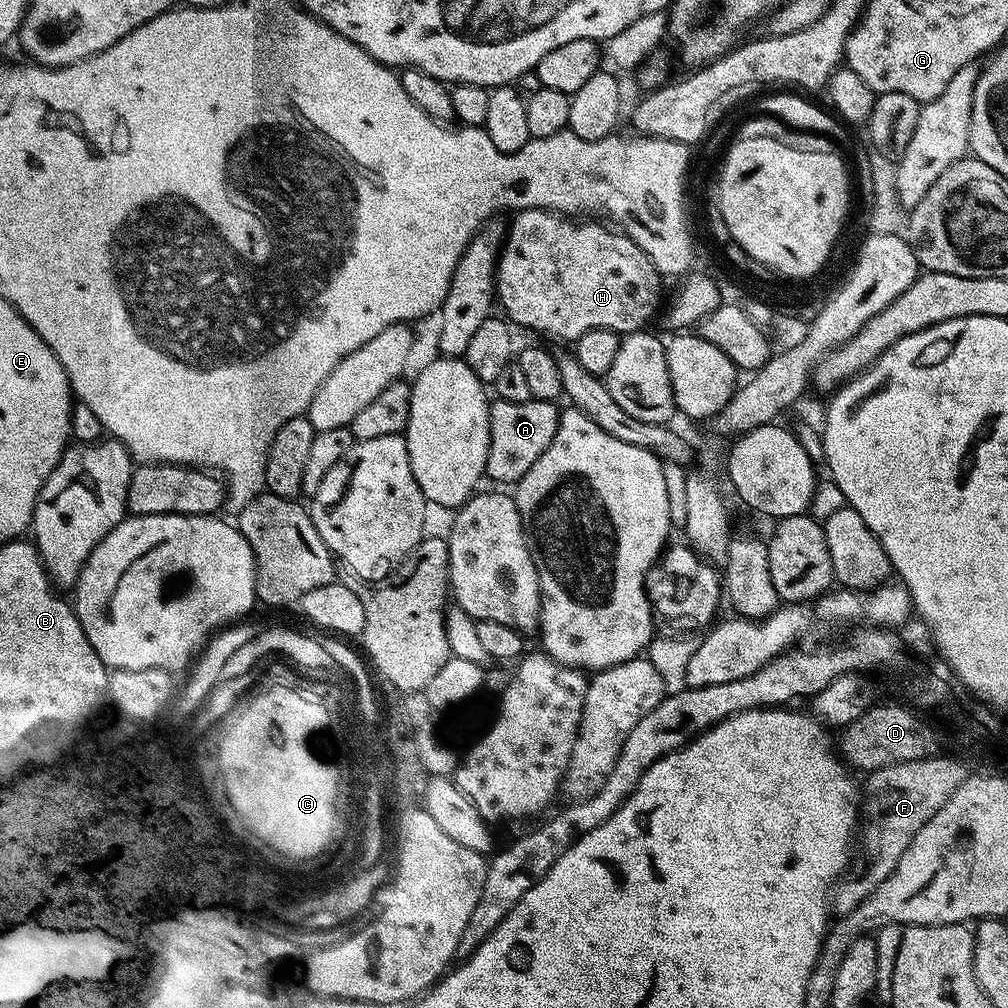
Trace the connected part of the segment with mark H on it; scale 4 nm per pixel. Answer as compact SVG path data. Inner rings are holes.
M526 208L515 213L512 225L507 225L506 235L502 240L502 247L499 249L499 261L495 270L495 295L498 297L498 304L504 307L503 315L507 317L513 325L521 324L524 328L529 328L532 332L541 332L544 336L553 336L556 340L568 340L574 342L582 338L590 330L610 330L627 334L639 332L647 329L652 320L652 315L656 312L656 307L660 304L660 280L662 274L654 266L652 259L634 243L631 238L623 232L607 223L595 224L592 218L573 218L558 212L553 212L546 208Z

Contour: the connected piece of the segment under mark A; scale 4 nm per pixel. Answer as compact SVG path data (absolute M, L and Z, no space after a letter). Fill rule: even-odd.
M493 399L488 410L488 429L490 442L484 467L487 479L497 480L497 485L512 486L521 480L542 458L546 446L554 438L560 425L561 409L550 400L531 400L530 402L506 402ZM508 484L508 485L504 485Z

